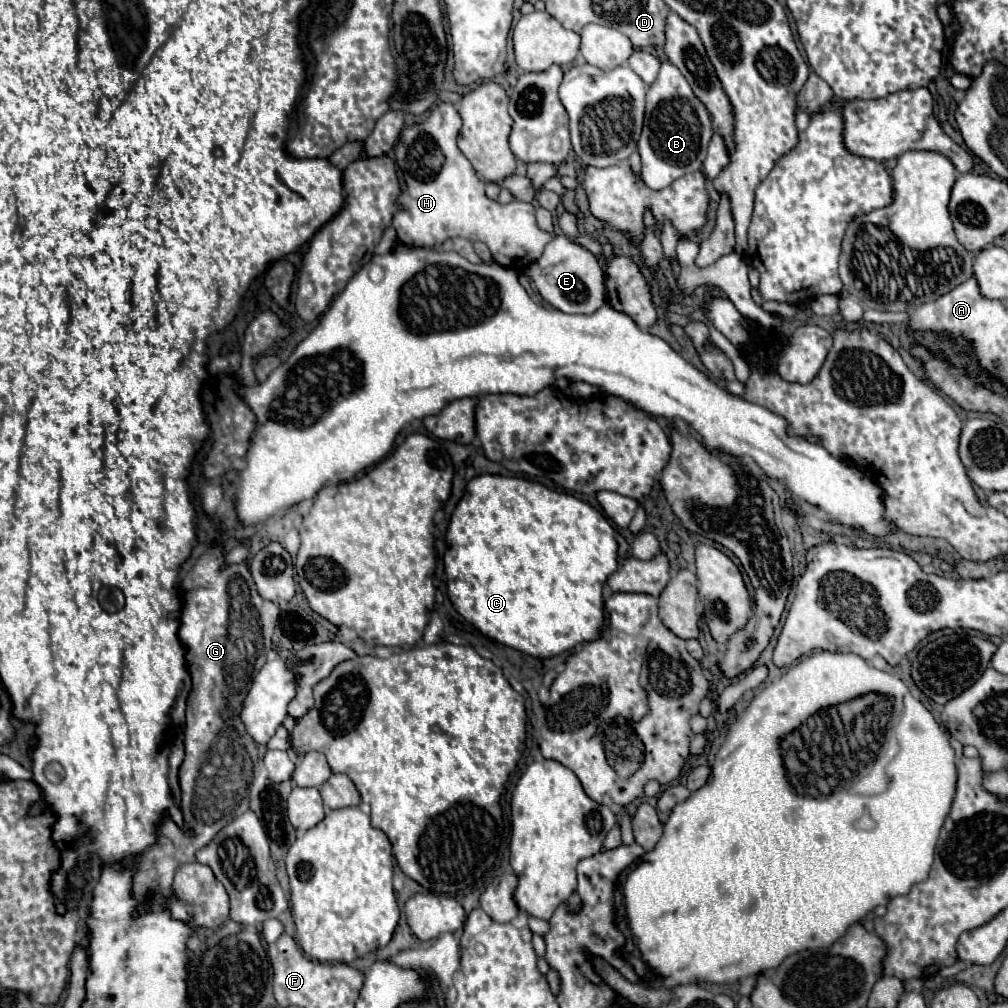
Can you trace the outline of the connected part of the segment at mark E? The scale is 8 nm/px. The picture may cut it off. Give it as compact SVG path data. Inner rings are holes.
M555 235L547 243L543 255L535 263L531 263L525 273L533 279L541 297L563 313L591 315L605 303L603 267L599 265L597 257L591 251L571 241L567 235Z

